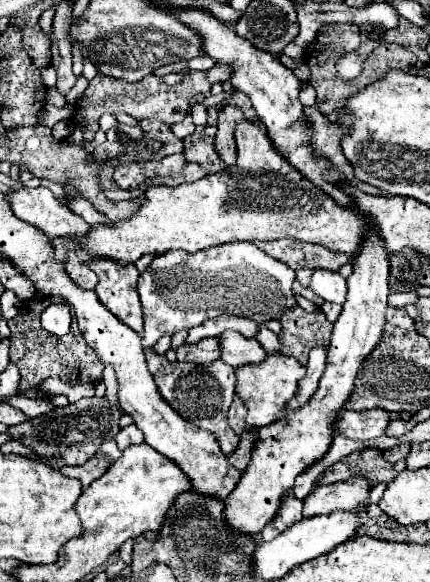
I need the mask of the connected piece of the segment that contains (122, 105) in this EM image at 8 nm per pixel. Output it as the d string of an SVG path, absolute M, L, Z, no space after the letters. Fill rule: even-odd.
M217 64L215 68L207 70L207 72L187 72L185 78L177 84L177 86L167 86L163 82L163 78L155 76L155 74L149 74L145 76L141 82L125 82L125 80L117 80L117 78L109 78L105 74L99 74L91 80L89 88L85 90L85 94L81 96L81 100L77 102L77 124L79 128L83 130L83 138L91 140L99 128L99 118L109 112L109 114L115 114L115 112L127 112L129 116L133 116L135 120L143 120L143 118L153 118L153 120L161 120L169 126L181 122L185 118L185 114L179 114L179 112L185 112L187 104L191 104L193 96L199 94L199 92L207 92L215 82L223 84L231 78L233 74L233 68L227 66L227 64Z

